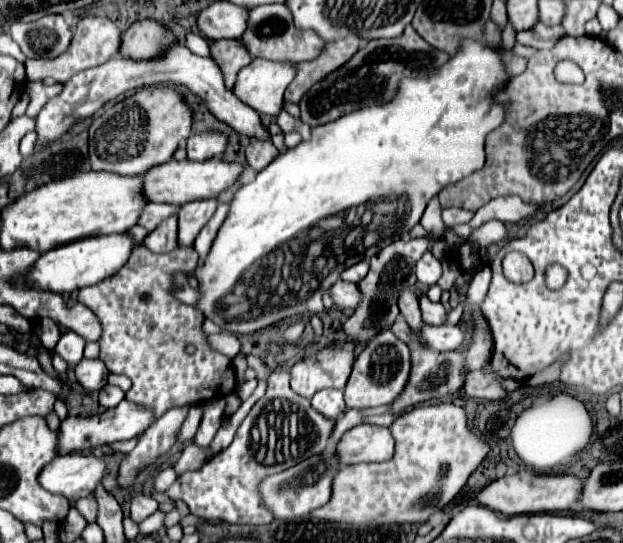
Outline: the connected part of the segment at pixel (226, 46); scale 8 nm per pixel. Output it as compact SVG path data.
M215 40L211 42L211 56L225 76L225 86L231 90L235 78L243 66L251 62L249 52L237 40Z

